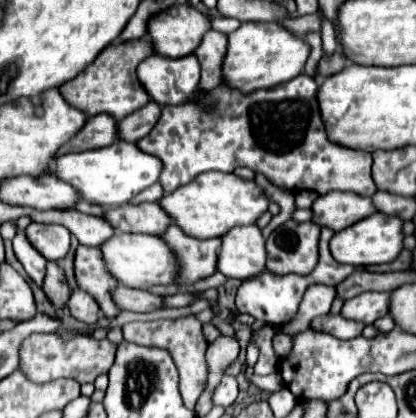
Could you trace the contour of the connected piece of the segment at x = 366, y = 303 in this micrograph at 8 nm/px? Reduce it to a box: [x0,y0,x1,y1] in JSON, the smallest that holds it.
[341,292,391,324]

